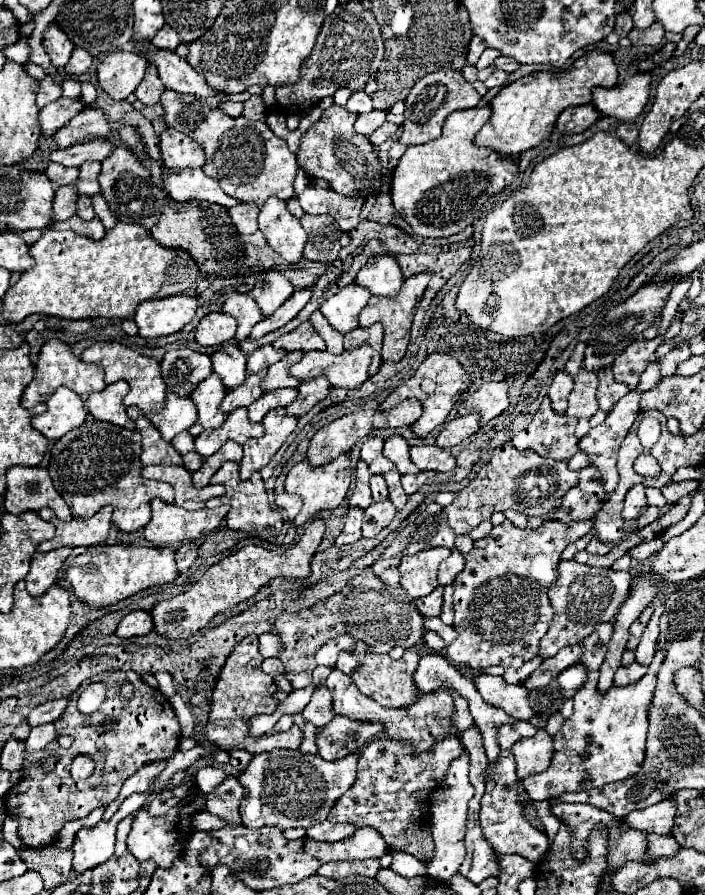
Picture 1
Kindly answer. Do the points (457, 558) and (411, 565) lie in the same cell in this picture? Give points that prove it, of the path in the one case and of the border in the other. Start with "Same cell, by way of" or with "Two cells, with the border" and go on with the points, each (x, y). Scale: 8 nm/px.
Two cells, with the border (439, 585), (437, 573), (440, 564), (444, 562), (446, 558), (449, 558), (450, 554), (452, 554), (451, 549)

